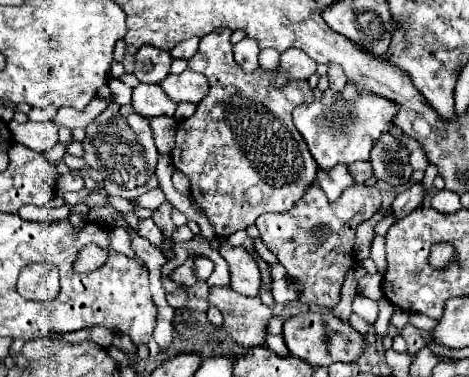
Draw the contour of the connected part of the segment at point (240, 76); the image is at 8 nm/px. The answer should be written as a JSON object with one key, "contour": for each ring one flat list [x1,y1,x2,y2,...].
{"contour":[[218,28,206,34,200,38,196,56,188,60,190,70,208,78,210,92,198,104,196,112,178,124,176,148,172,152,172,166,190,178,190,196,194,202,198,202,200,208,204,208,218,238,226,238,236,230,246,230,262,214,290,210,312,186,318,172,304,138,292,122,292,110,302,102,314,100,310,84,304,80,288,80,284,86,276,88,274,78,278,70,258,68,246,74,234,60,230,34,232,30,228,28]]}

